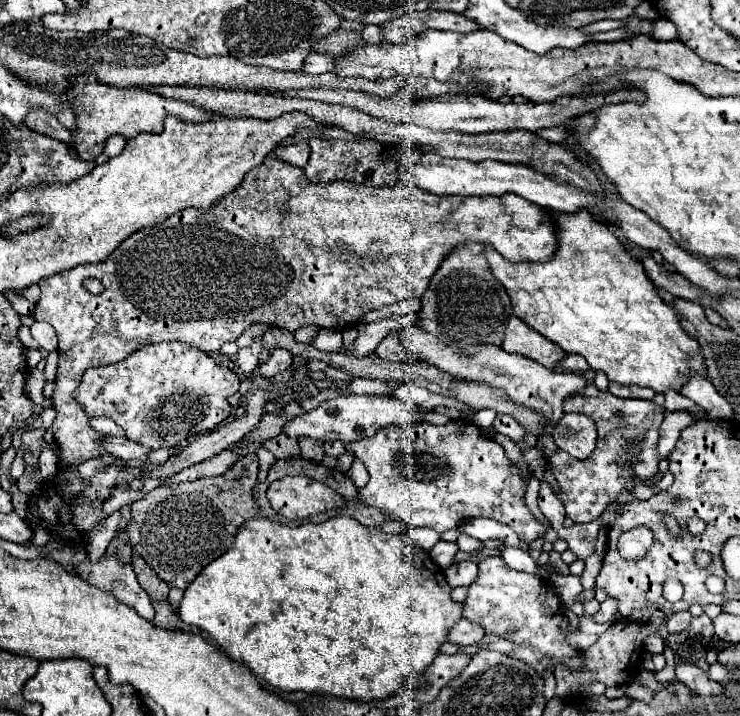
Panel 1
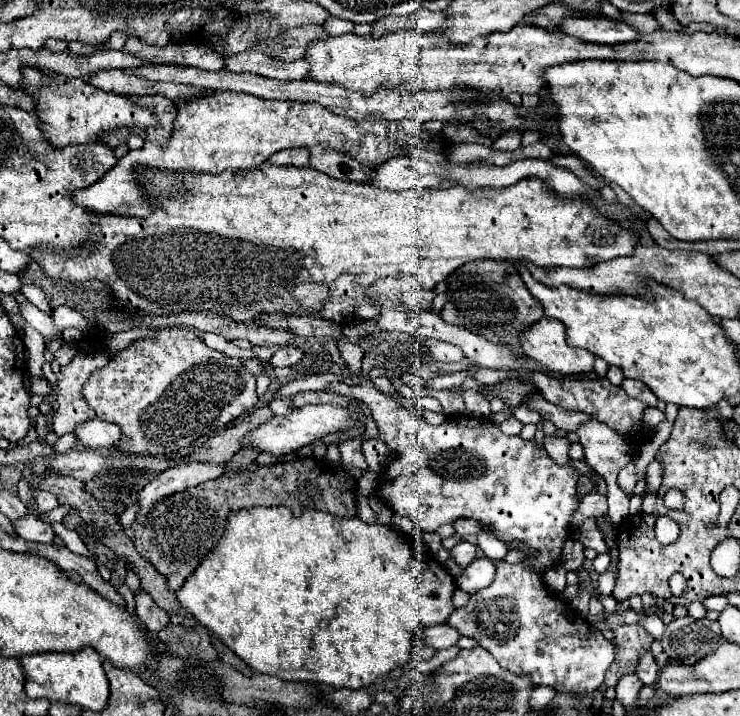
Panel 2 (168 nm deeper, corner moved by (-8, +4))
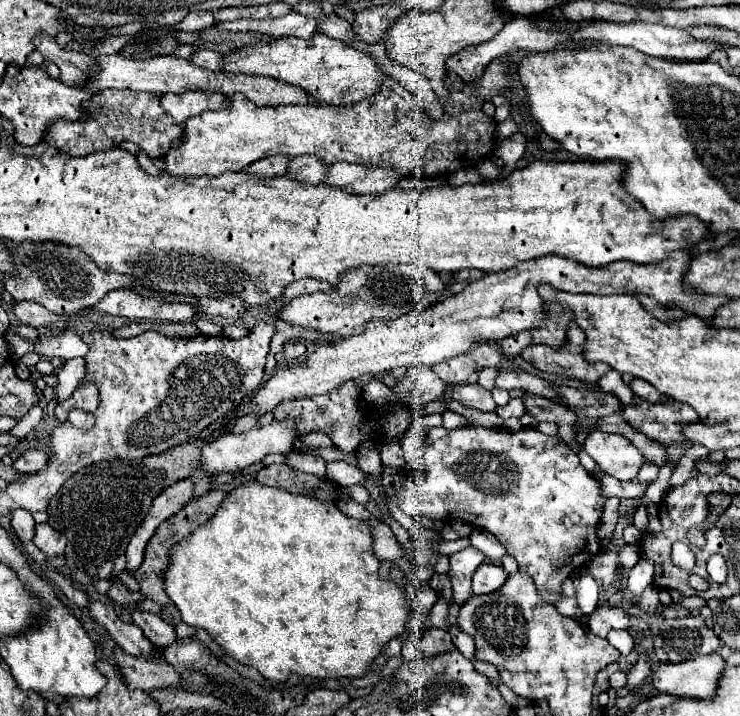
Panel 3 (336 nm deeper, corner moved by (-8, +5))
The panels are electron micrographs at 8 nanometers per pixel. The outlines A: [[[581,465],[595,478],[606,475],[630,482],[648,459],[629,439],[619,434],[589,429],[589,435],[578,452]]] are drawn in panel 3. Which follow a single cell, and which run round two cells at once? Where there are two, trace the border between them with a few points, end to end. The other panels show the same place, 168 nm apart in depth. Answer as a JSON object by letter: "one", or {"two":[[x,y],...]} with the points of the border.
{"A":{"two":[[581,446],[594,460],[606,474]]}}

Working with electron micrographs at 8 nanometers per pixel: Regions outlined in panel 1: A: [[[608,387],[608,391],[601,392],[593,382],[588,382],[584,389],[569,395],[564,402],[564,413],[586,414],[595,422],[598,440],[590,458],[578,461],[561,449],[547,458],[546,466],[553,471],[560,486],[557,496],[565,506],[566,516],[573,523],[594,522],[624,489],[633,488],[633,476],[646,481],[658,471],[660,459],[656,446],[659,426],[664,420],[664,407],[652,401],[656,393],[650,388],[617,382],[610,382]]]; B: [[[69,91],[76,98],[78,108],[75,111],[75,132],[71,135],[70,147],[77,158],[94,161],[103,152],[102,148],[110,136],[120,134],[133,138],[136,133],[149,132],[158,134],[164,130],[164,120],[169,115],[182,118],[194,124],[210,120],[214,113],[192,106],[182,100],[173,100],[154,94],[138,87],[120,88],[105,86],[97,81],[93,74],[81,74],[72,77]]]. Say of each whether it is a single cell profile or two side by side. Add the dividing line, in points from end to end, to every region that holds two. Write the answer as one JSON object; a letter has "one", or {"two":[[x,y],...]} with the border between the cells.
{"A":{"two":[[607,391],[618,397],[649,399],[651,401]]},"B":"one"}

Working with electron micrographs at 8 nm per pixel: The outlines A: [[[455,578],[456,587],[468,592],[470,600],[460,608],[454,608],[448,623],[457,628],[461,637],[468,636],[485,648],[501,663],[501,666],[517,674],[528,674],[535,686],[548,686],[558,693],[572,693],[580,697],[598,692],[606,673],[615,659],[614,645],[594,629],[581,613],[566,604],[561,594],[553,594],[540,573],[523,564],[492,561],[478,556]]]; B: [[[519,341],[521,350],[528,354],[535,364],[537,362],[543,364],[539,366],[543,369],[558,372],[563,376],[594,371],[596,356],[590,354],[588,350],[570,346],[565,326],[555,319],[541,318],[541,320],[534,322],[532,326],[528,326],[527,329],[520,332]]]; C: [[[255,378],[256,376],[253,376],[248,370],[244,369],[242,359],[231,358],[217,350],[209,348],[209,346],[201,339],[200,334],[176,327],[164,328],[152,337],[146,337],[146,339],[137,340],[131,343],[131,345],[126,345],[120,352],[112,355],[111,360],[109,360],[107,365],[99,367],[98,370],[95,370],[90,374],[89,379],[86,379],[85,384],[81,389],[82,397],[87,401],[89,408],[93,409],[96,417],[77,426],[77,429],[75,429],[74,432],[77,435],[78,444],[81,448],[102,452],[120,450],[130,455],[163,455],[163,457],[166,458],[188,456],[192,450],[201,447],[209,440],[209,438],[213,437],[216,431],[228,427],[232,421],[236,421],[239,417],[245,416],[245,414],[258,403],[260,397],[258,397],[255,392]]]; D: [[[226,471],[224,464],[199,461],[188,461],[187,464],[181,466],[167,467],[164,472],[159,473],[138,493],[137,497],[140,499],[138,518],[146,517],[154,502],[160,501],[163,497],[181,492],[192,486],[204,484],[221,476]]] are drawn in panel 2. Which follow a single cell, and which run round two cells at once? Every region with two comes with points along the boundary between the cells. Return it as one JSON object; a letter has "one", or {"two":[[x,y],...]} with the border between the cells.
{"A":{"two":[[494,561],[495,571],[490,584],[470,595]]},"B":"one","C":{"two":[[96,417],[98,416],[118,425],[122,434],[117,444],[118,449]]},"D":"one"}

